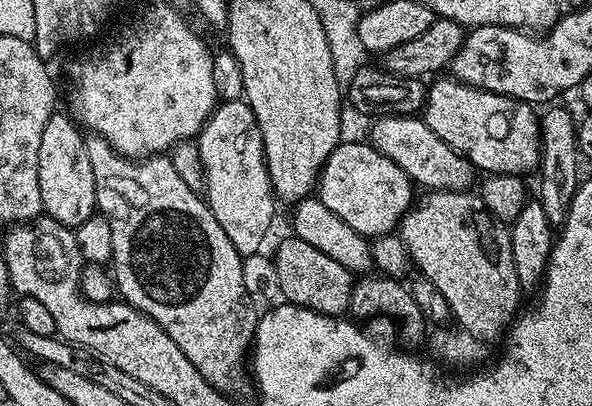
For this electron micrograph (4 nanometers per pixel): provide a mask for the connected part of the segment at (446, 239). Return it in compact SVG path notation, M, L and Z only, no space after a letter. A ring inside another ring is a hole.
M471 190L466 191L428 191L424 196L417 198L413 202L410 210L408 210L403 219L400 220L398 228L398 236L405 243L406 249L409 251L411 262L418 268L420 266L419 274L429 279L438 287L439 292L446 297L451 316L456 317L460 323L459 326L465 331L469 331L475 339L482 339L485 341L499 340L505 334L506 328L517 318L520 307L520 295L522 296L522 288L518 281L518 269L514 269L514 253L510 249L510 230L502 222L501 219L495 219L490 213L490 209L486 209L486 205L480 199L479 194L473 193Z

